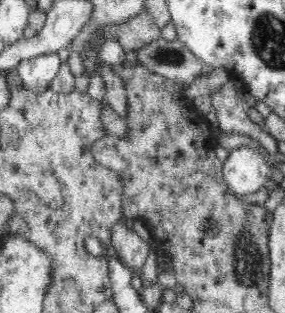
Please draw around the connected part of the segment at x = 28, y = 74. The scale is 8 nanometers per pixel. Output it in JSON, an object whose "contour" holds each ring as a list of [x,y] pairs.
{"contour":[[[54,52],[22,60],[16,70],[22,78],[24,87],[37,93],[51,88],[52,80],[60,66],[60,57]]]}

